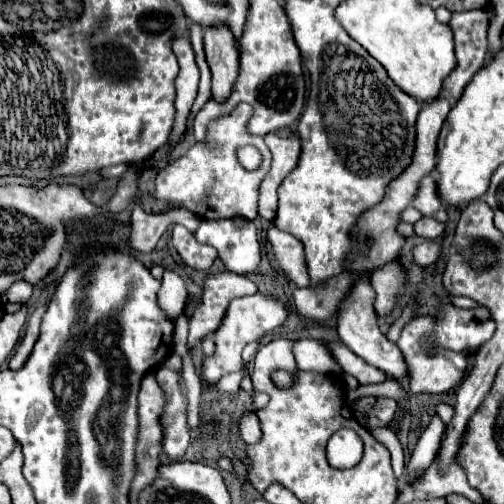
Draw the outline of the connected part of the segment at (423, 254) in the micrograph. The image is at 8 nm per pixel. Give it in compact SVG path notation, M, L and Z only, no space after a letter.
M425 240L419 246L415 246L415 250L413 250L413 260L419 266L435 264L439 258L441 258L441 246L437 242L433 242L433 240Z

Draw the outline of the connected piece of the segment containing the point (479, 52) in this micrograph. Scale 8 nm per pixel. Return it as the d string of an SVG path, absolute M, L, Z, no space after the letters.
M484 10L454 12L451 17L451 30L455 36L457 68L445 80L445 90L459 98L469 80L483 68L488 59L487 30L489 20Z

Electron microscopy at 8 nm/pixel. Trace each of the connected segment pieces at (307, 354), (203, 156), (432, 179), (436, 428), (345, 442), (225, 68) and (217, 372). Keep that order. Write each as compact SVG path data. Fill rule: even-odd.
M315 338L299 340L299 342L295 342L293 350L295 350L295 360L297 360L299 372L303 368L303 372L319 370L319 372L331 372L337 376L343 374L341 366L337 364L337 360L331 354L329 342L325 342L325 340L315 340Z
M239 104L231 116L211 122L207 146L195 144L183 158L171 162L165 170L161 170L155 179L155 196L165 206L183 206L197 216L207 216L209 220L231 218L231 216L245 216L249 220L257 214L257 198L259 198L259 184L267 176L271 168L271 152L265 146L261 136L251 136L247 132L247 122L253 116L253 108L249 104ZM253 144L263 154L263 162L259 170L245 170L235 152L239 146Z
M431 172L421 182L421 192L417 192L417 200L413 200L413 208L417 208L423 216L435 218L439 222L447 222L447 208L443 200L437 196L437 172Z
M435 416L431 420L431 424L427 426L427 430L423 432L423 436L419 438L419 442L415 446L415 452L411 456L411 462L409 462L409 482L415 480L415 470L417 468L423 468L425 470L429 466L429 460L433 460L433 456L437 454L441 432L443 432L441 418Z
M337 430L327 442L327 460L337 468L351 468L361 460L361 452L361 438L357 434L349 434L349 430Z
M229 28L205 30L203 48L213 74L211 98L215 102L225 102L231 96L231 90L239 74L239 54Z
M253 294L253 296L241 296L241 298L235 298L225 314L225 320L221 324L221 330L217 330L213 334L213 340L215 340L215 346L217 346L217 352L215 356L211 358L205 358L203 362L203 376L207 382L217 382L223 374L229 374L229 372L235 372L241 368L241 352L247 344L259 340L261 336L265 336L267 332L271 332L273 328L281 326L289 316L289 310L287 310L287 304L279 298L279 296L273 296L273 294Z

